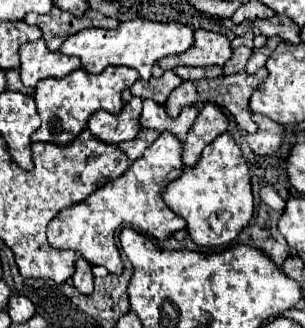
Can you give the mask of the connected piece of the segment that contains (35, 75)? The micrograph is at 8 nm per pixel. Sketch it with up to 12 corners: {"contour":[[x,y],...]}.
{"contour":[[43,39],[23,45],[19,73],[25,87],[63,77],[79,59],[49,51]]}

